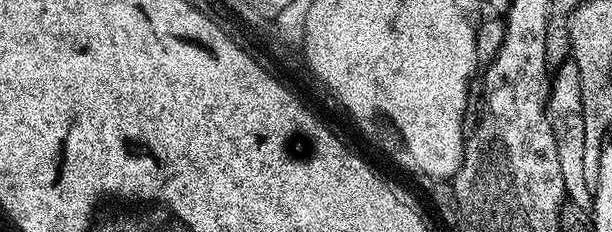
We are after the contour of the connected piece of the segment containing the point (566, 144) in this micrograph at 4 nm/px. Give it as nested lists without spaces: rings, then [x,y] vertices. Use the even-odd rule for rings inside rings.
[[[568,59],[551,74],[548,90],[548,121],[554,131],[554,143],[558,143],[558,163],[562,167],[562,183],[564,196],[569,202],[586,210],[591,210],[594,200],[594,185],[590,180],[590,165],[588,169],[588,151],[586,149],[586,129],[584,127],[584,108],[586,102],[580,87],[580,68],[575,61]]]

